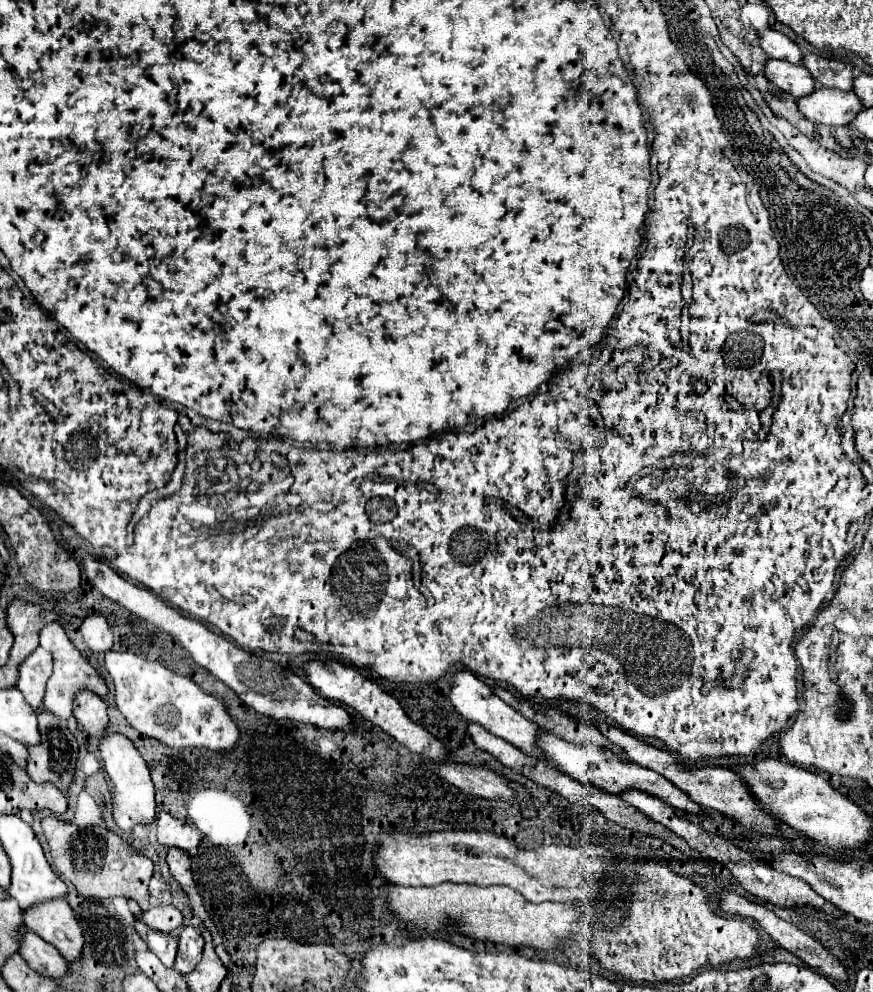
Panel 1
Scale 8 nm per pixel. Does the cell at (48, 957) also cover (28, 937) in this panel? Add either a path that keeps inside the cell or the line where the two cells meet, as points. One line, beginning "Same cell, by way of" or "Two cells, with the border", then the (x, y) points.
Same cell, by way of (39, 949)

